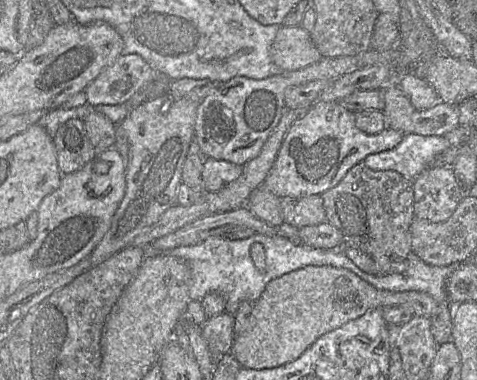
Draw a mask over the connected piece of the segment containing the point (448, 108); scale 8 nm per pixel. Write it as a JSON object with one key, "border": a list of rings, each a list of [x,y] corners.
{"border":[[[400,86],[384,89],[384,115],[389,127],[406,133],[445,136],[460,126],[459,105],[442,101],[435,106],[418,110]]]}

